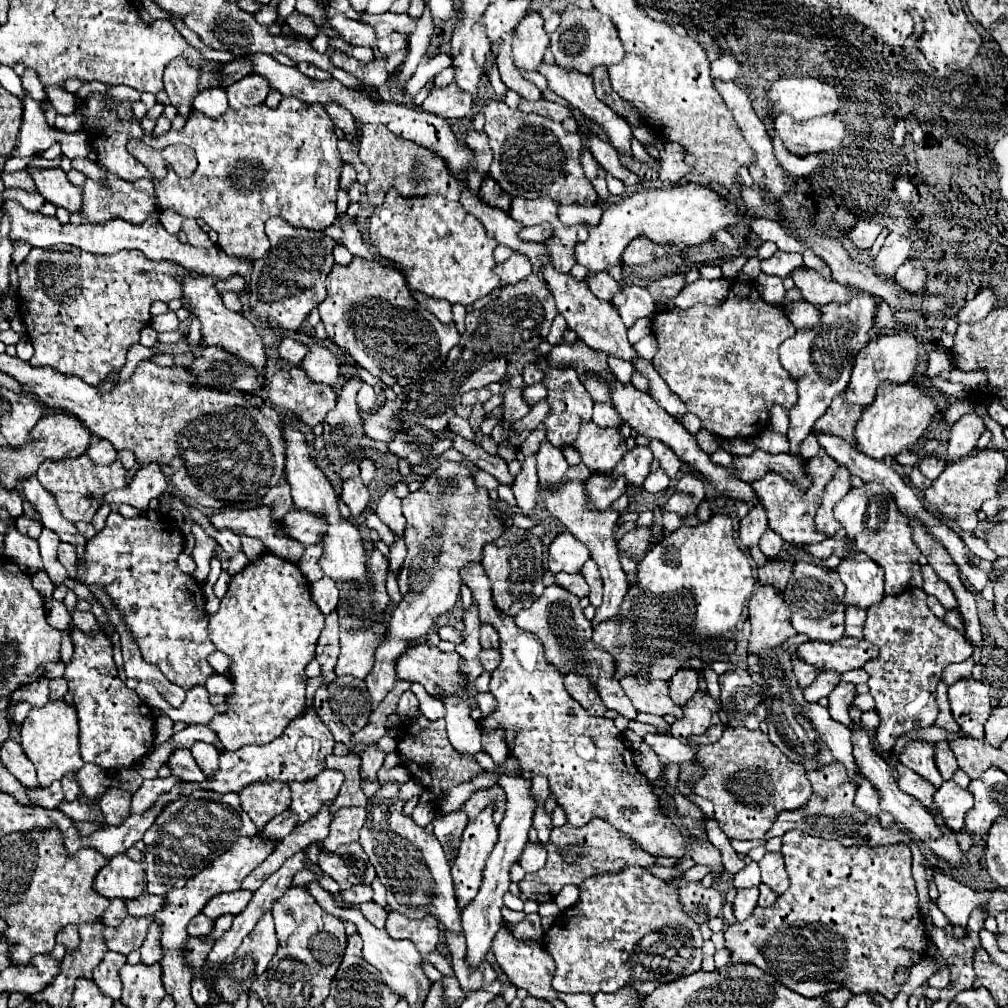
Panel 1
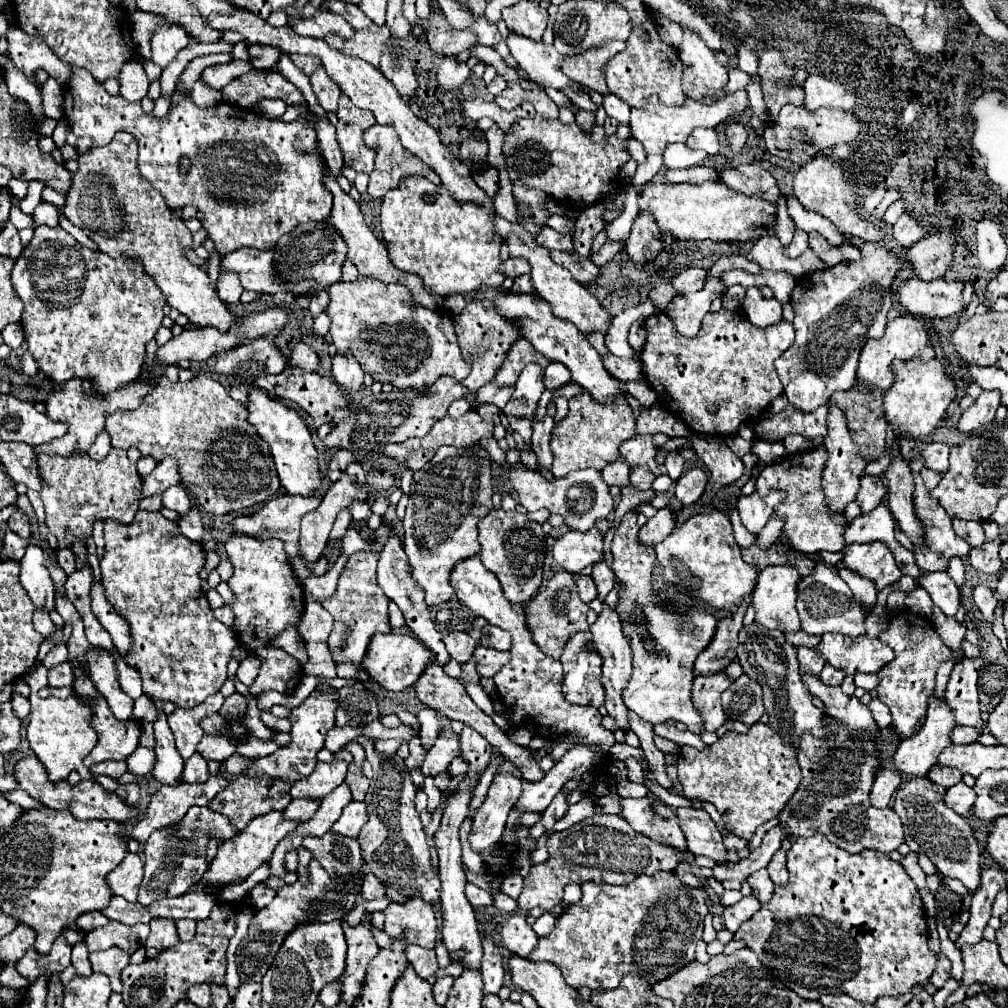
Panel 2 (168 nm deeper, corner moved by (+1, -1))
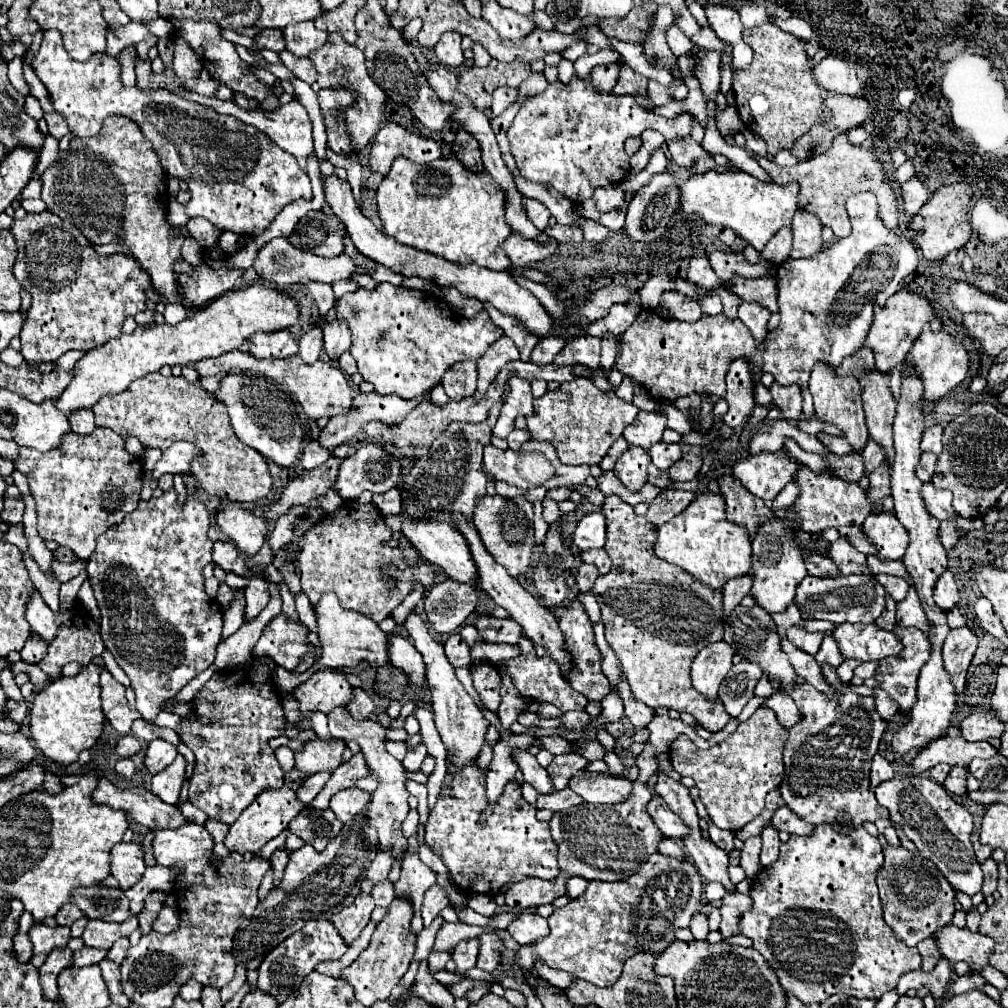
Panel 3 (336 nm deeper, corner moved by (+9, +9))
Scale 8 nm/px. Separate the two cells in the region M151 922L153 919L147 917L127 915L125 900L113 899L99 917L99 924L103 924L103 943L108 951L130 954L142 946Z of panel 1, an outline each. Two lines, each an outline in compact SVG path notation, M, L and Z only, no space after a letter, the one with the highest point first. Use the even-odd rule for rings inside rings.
M113 899L110 902L108 908L102 913L102 917L99 917L99 924L103 924L103 927L116 927L122 923L127 917L127 910L125 900Z
M127 915L116 927L103 927L103 943L108 951L119 952L119 955L130 954L139 950L146 938L146 933L153 919Z

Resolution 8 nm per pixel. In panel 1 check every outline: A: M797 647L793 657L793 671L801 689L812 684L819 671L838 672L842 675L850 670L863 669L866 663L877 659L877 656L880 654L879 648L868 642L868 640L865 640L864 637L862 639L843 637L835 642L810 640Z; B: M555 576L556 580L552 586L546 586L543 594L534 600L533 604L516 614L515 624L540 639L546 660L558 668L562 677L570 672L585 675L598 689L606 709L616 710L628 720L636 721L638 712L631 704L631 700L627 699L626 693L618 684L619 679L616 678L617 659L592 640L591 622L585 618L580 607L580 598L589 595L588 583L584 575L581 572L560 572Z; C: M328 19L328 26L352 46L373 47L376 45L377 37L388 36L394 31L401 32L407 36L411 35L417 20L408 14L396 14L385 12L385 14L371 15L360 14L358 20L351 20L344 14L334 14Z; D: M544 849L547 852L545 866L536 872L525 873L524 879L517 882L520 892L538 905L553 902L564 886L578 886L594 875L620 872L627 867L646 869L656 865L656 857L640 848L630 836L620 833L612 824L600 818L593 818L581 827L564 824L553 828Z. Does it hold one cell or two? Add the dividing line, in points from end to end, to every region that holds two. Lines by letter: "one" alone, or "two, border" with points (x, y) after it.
A: two, border (794, 656), (800, 657), (819, 670)
B: two, border (555, 583), (567, 590), (579, 598)
C: two, border (358, 19), (361, 23), (369, 25), (377, 36)
D: one

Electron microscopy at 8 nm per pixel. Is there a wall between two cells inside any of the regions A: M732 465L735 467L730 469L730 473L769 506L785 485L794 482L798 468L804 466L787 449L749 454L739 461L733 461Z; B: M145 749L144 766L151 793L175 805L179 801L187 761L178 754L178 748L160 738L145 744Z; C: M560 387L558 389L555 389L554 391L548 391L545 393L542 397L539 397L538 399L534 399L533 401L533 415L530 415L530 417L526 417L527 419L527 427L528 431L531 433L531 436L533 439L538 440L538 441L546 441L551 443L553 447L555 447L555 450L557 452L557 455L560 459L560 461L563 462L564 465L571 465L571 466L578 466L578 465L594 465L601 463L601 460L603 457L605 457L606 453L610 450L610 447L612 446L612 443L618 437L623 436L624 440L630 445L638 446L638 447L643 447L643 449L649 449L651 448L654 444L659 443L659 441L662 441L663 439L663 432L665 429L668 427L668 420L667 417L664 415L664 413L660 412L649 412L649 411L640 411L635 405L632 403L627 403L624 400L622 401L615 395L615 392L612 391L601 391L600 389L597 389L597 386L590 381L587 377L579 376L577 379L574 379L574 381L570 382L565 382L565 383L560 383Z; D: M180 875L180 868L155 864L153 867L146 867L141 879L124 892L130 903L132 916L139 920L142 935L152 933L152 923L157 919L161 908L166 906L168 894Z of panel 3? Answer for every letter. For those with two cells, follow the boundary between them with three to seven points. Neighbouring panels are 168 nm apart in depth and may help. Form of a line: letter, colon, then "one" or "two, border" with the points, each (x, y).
A: one
B: two, border (177, 753), (176, 757), (165, 768), (149, 777)
C: two, border (639, 410), (621, 433), (622, 435)
D: two, border (168, 893), (162, 890), (154, 890), (144, 900), (141, 909), (134, 916)

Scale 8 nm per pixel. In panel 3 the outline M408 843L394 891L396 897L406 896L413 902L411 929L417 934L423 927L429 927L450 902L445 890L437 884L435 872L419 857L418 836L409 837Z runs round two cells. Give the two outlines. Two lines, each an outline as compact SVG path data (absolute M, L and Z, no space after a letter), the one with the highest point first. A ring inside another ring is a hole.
M413 835L408 839L409 847L406 849L400 878L394 882L395 896L406 896L413 902L414 915L411 920L413 932L420 933L424 924L421 914L425 892L436 882L435 872L432 871L419 857L418 836Z
M435 882L429 890L425 892L423 903L421 904L421 914L424 928L429 927L433 920L440 915L443 908L450 905L447 893Z

